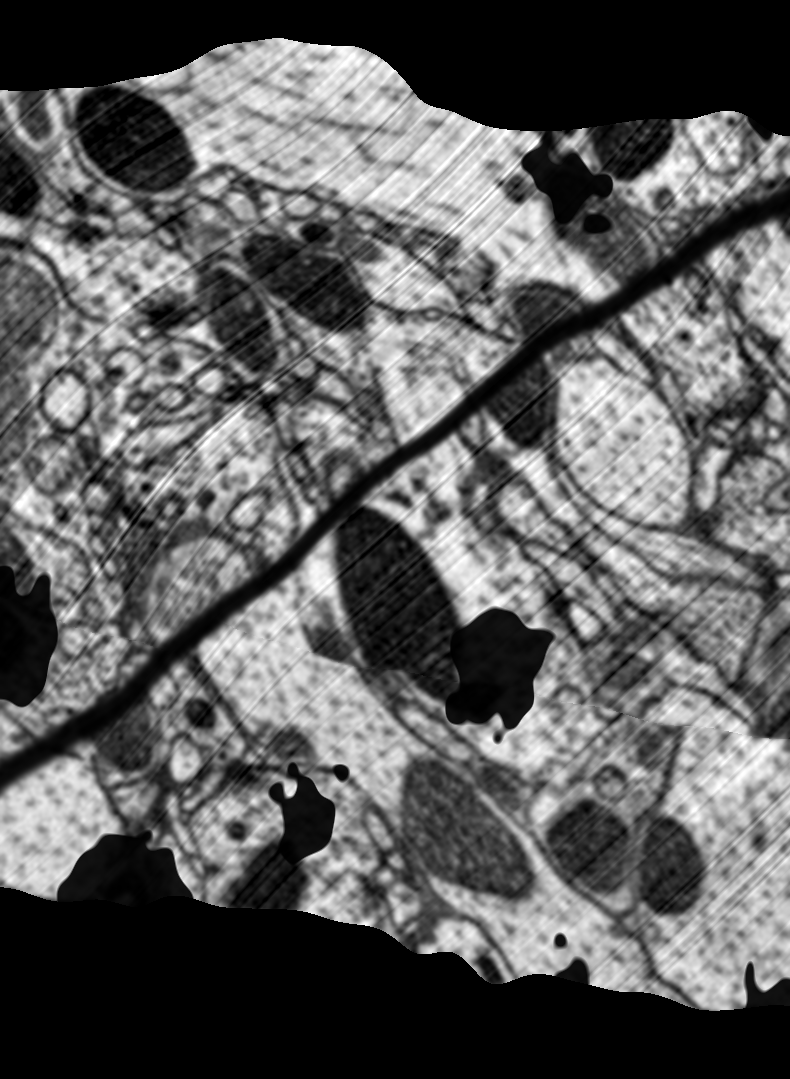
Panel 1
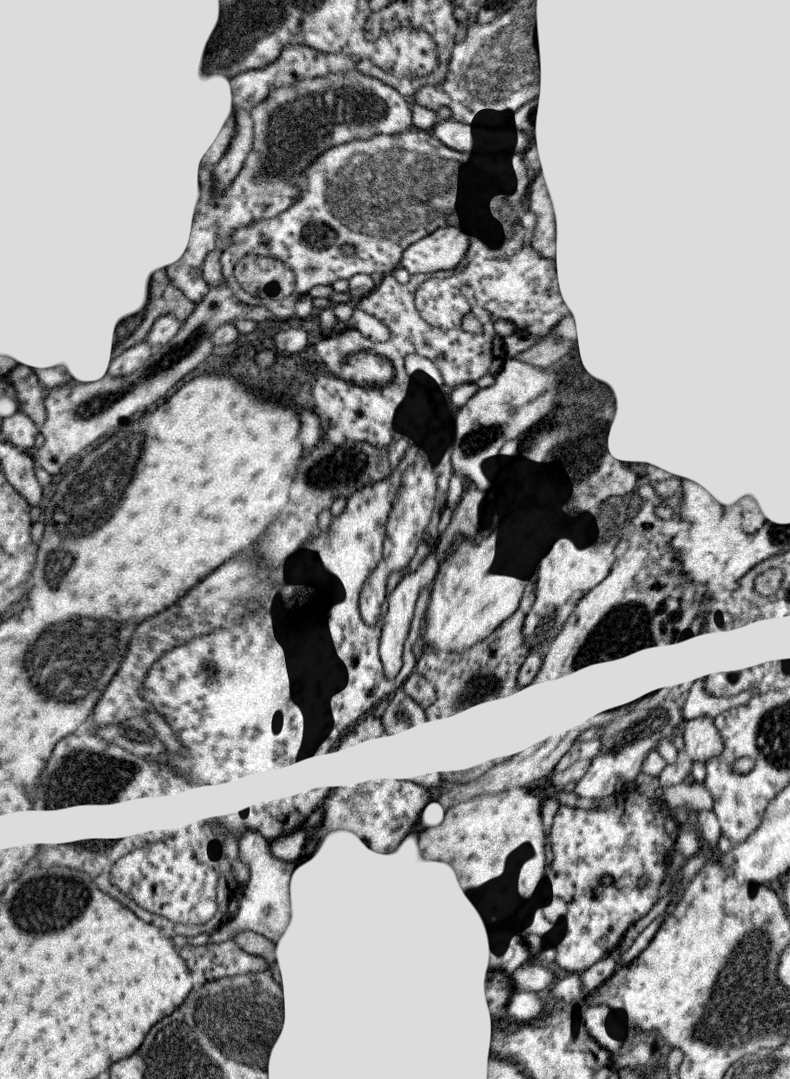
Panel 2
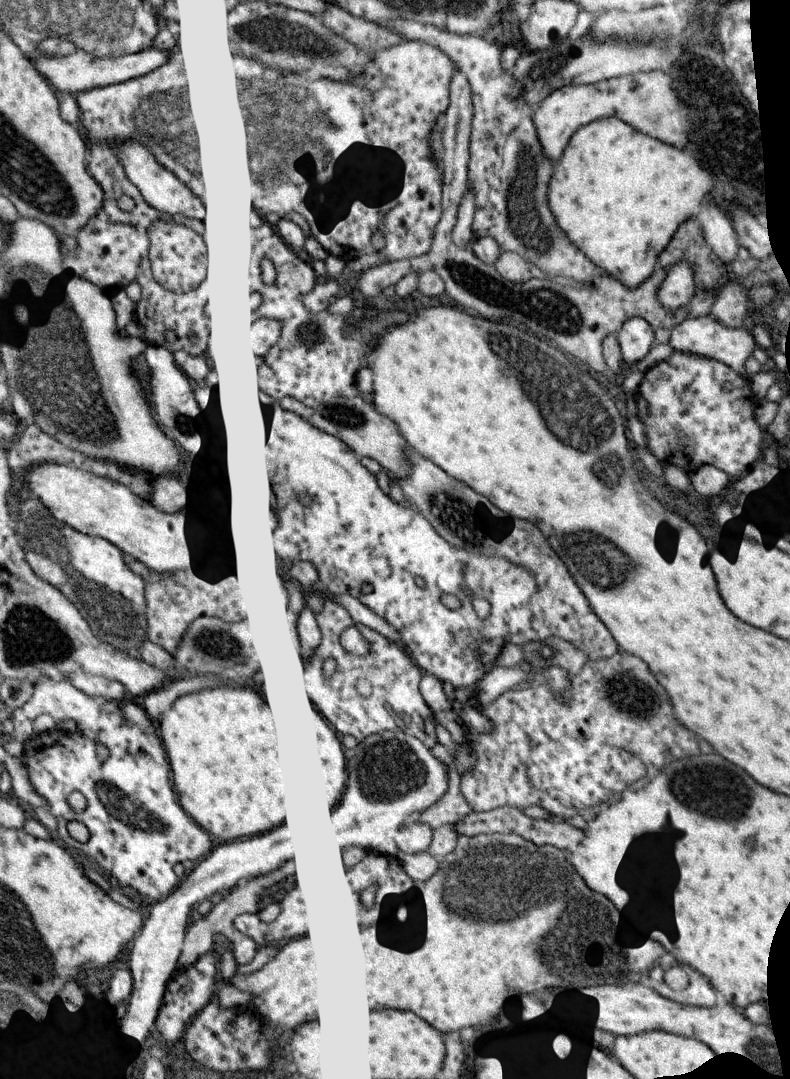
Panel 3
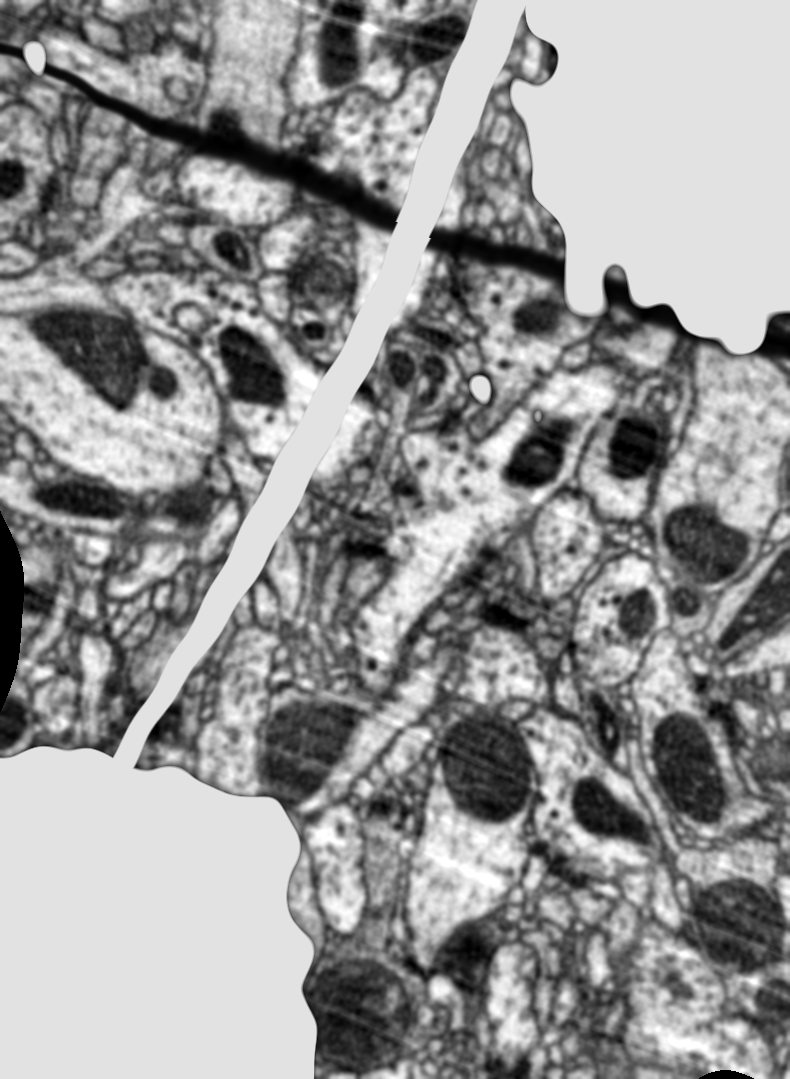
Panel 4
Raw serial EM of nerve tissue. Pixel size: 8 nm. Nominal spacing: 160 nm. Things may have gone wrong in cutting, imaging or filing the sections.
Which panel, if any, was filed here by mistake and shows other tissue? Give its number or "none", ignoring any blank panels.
4

